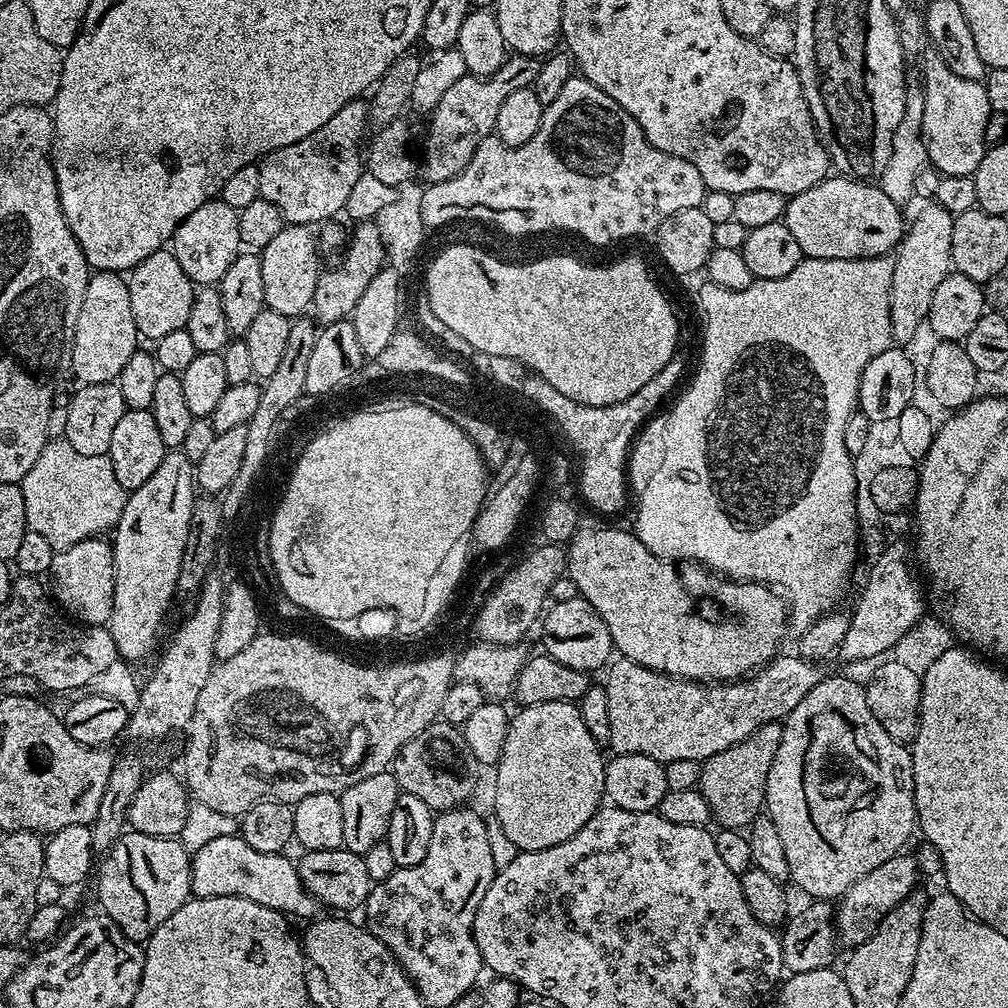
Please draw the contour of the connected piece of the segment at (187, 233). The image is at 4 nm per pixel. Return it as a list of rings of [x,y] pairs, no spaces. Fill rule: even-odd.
[[[218,198],[207,200],[190,218],[186,218],[174,230],[170,241],[170,250],[174,258],[178,258],[178,266],[186,270],[186,274],[191,278],[196,286],[216,286],[230,270],[230,262],[240,255],[242,245],[238,238],[238,218],[239,211],[226,202]]]

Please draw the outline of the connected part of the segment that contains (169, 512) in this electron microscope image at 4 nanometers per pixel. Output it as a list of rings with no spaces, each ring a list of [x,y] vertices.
[[[183,450],[165,451],[158,470],[142,482],[142,486],[128,492],[126,506],[110,536],[114,554],[114,606],[106,627],[114,638],[116,655],[121,660],[137,662],[156,644],[160,623],[177,595],[178,566],[182,566],[182,550],[186,550],[186,530],[190,530],[190,514],[196,507],[197,489],[194,487],[194,462]]]

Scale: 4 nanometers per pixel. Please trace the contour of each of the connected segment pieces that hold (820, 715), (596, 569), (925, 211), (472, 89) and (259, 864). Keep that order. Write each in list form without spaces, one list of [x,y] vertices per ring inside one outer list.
[[[825,675],[818,682],[818,686],[814,686],[814,690],[810,690],[810,694],[806,694],[806,698],[802,698],[802,702],[798,702],[798,706],[794,706],[794,710],[790,710],[790,714],[784,717],[782,723],[784,726],[782,742],[778,744],[778,754],[774,754],[774,766],[770,766],[770,778],[766,778],[764,808],[766,815],[774,822],[778,834],[782,838],[791,883],[796,883],[808,895],[808,898],[832,902],[843,896],[846,890],[850,890],[850,886],[854,886],[854,882],[858,882],[858,878],[866,878],[866,874],[870,874],[870,870],[876,869],[877,866],[882,866],[882,862],[901,855],[905,851],[904,843],[911,838],[912,831],[914,833],[917,831],[918,817],[914,798],[912,753],[905,745],[890,738],[890,734],[886,734],[886,730],[882,730],[878,718],[874,718],[874,714],[870,710],[865,685],[851,680],[848,676]]]
[[[584,526],[572,537],[566,551],[568,554],[566,574],[574,582],[577,593],[583,596],[586,602],[590,602],[590,606],[594,606],[602,622],[606,622],[606,630],[610,630],[612,647],[625,660],[632,660],[655,672],[665,672],[667,676],[678,676],[682,680],[731,682],[747,677],[756,669],[764,667],[768,661],[775,660],[781,651],[780,643],[784,640],[784,627],[789,627],[790,624],[790,608],[785,597],[769,585],[733,580],[691,560],[662,560],[659,556],[655,556],[632,530],[623,532],[620,528],[587,528]]]
[[[930,202],[916,216],[913,224],[907,227],[900,244],[897,245],[893,259],[891,278],[891,332],[893,341],[906,346],[915,333],[920,323],[927,319],[930,302],[933,301],[935,290],[951,271],[952,251],[950,244],[953,242],[953,222],[955,217],[945,210],[940,204]]]
[[[512,54],[504,65],[489,76],[466,74],[446,90],[442,102],[430,114],[428,137],[424,140],[424,176],[428,184],[446,182],[454,178],[474,158],[478,146],[496,130],[496,119],[502,102],[514,90],[535,85],[541,61],[531,56]]]
[[[239,834],[226,838],[214,838],[214,842],[206,842],[202,850],[191,853],[192,896],[250,898],[250,902],[258,902],[258,906],[270,906],[292,918],[315,917],[318,902],[304,888],[296,864],[288,861],[286,857],[287,855],[279,852],[254,850],[254,846],[250,846]]]

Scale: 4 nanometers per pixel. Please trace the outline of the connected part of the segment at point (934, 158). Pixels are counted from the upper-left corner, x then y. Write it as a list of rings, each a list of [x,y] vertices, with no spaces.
[[[925,47],[922,54],[924,100],[922,130],[928,161],[943,176],[975,175],[978,164],[988,149],[986,134],[993,110],[981,81],[954,74],[935,48]]]

